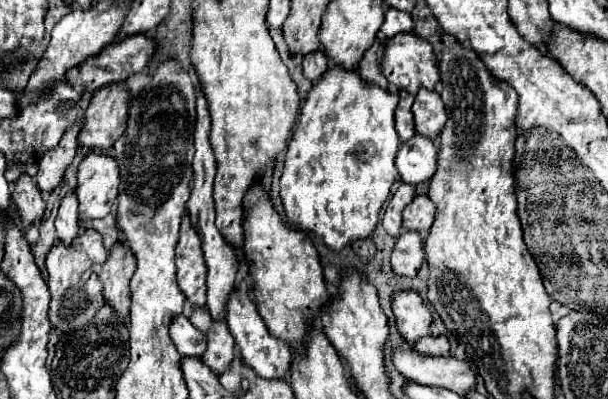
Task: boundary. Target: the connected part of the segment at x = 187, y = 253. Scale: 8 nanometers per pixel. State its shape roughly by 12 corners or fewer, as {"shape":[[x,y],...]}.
{"shape":[[183,216],[175,248],[177,280],[195,306],[205,306],[201,240]]}

